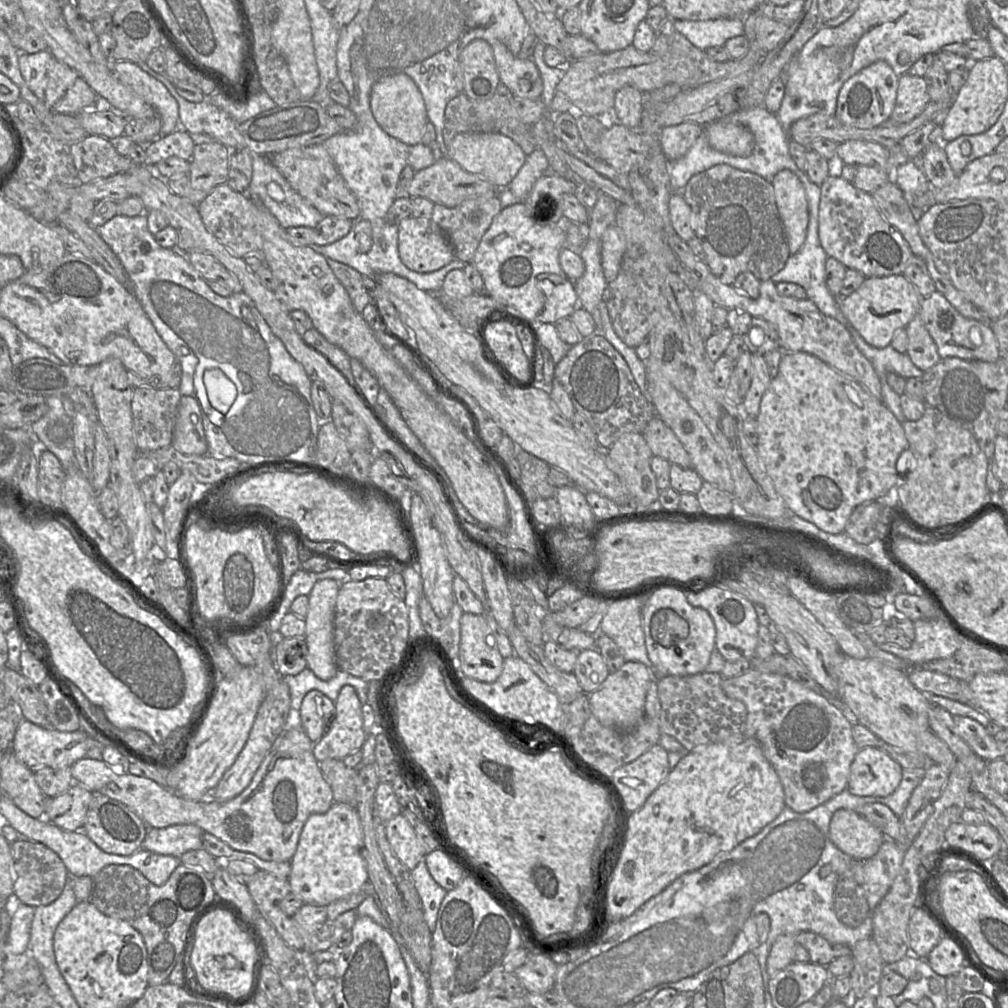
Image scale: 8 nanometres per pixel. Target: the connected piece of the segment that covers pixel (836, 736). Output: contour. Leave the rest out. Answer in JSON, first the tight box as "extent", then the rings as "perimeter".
{"extent":[721,668,859,812],"perimeter":[[[753,668],[743,675],[723,679],[721,687],[729,698],[745,705],[745,737],[759,743],[765,758],[777,772],[783,785],[786,807],[807,812],[847,789],[850,767],[859,748],[852,737],[851,723],[825,697],[786,675],[764,673]]]}

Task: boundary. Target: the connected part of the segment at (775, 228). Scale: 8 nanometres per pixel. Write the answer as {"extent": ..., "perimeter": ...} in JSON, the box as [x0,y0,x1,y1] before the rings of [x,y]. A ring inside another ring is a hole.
{"extent":[682,164,791,285],"perimeter":[[[720,164],[692,176],[682,195],[691,207],[693,229],[704,250],[704,262],[721,283],[732,285],[744,272],[751,272],[762,283],[785,267],[791,255],[786,233],[774,188],[761,176]]]}

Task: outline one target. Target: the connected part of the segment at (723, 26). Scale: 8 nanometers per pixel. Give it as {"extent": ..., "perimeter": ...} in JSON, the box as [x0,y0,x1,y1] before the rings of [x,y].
{"extent":[674,17,745,50],"perimeter":[[[722,17],[704,21],[677,19],[674,24],[679,33],[702,50],[722,46],[733,37],[745,35],[743,17]]]}

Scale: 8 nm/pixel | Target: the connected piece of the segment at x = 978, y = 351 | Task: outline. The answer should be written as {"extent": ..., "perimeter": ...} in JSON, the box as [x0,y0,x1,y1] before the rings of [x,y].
{"extent":[921,292,1000,362],"perimeter":[[[939,292],[921,300],[921,320],[934,340],[941,358],[958,357],[965,360],[995,362],[1000,358],[998,342],[991,326],[965,318]]]}

